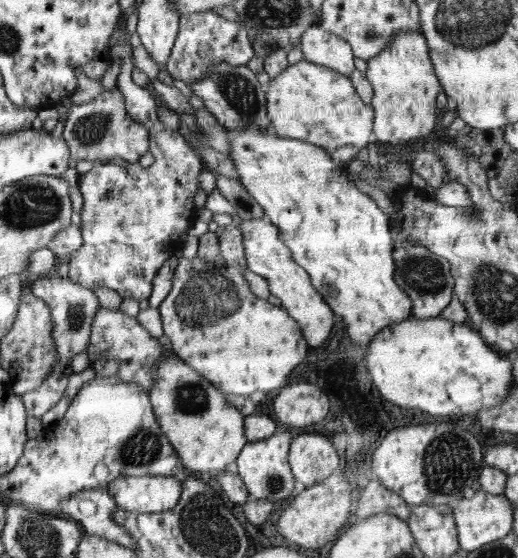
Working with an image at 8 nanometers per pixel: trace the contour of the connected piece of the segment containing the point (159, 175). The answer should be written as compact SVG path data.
M164 149L164 161L172 157L170 163L134 167L136 175L132 177L122 175L122 168L115 164L101 163L79 174L84 198L79 227L83 242L68 263L70 281L90 290L98 285L114 289L123 300L148 300L156 272L166 259L176 255L184 229L197 221L196 211L202 196L198 176L206 167L194 152L186 149L184 153L168 155Z

